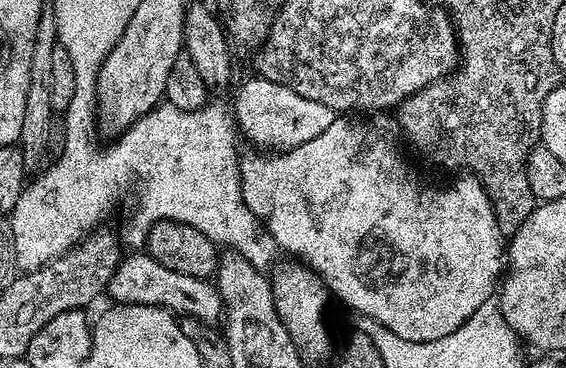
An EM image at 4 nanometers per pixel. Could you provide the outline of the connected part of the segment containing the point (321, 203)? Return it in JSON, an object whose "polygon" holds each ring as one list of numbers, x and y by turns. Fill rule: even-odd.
{"polygon":[[340,115,336,120,330,123,330,127,326,127,326,131,322,131,322,135,314,135,314,139,310,139,306,143,302,143,294,149,287,151,252,151,256,153,248,153,239,158,238,166,240,169,240,191,242,199,246,203,248,210,256,216,257,221,261,222,263,228,268,230,273,242,281,250,284,249,288,253,293,253,293,258,301,259,306,262,308,267,315,270,317,274,324,280,324,284,328,286,329,292,333,298,338,297,344,304,349,305,353,309,353,314,361,317,369,317,378,323,382,323,382,327,386,327,390,331,394,331,394,335,398,335,398,339,406,339,410,343,426,343,430,339,442,339,442,335,450,335,454,331,458,331,458,327,462,327,462,323,466,323,466,319,470,319,470,315,474,315,474,311,478,311,478,307,482,307,482,303,493,300,494,294,498,289,498,282,502,277,502,270,506,265,506,237,502,232,500,220,496,218,496,212,492,206,492,201,488,197,488,190,485,189,481,181,471,175,460,175,456,182,449,189,439,189,436,185,428,185,423,189,420,186,420,181,416,177,412,177,412,173,408,170,408,165,404,162,404,153,400,150,400,145,396,142,396,137,383,125,380,121,359,121,359,116,356,115]]}

